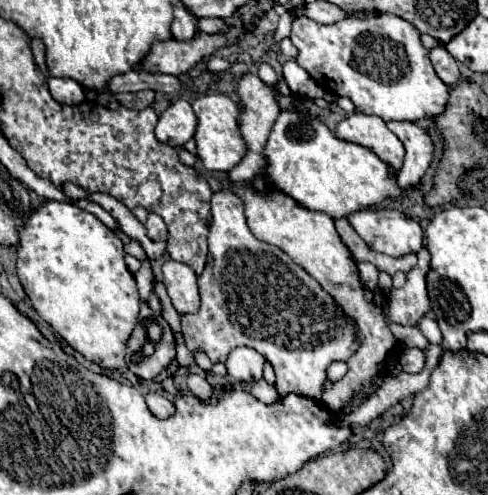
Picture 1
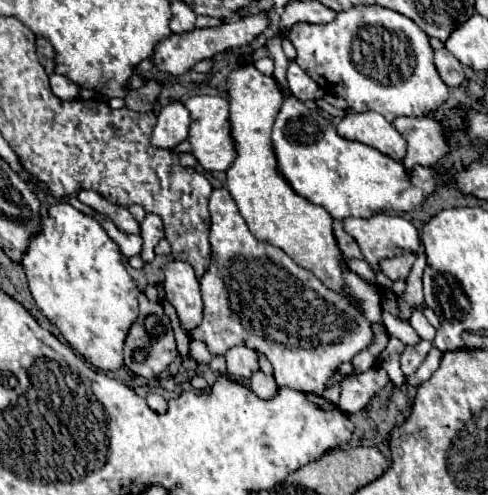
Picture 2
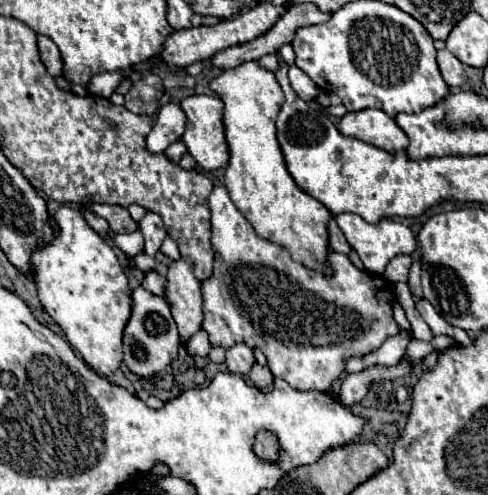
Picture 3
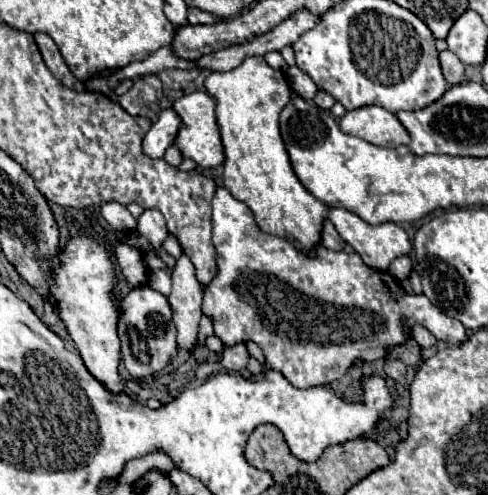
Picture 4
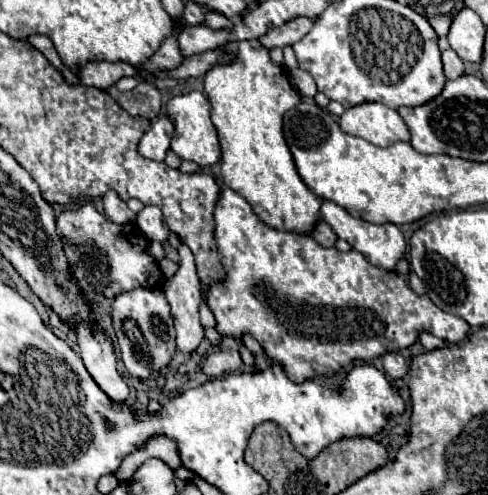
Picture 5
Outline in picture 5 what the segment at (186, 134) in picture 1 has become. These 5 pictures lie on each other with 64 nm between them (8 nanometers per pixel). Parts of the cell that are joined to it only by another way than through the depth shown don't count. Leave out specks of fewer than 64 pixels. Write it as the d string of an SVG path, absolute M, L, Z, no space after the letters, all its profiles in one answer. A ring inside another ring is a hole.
M160 116L152 128L142 136L140 140L140 154L148 160L156 160L156 162L162 162L168 148L170 148L170 140L172 140L172 134L174 134L174 124L168 116Z

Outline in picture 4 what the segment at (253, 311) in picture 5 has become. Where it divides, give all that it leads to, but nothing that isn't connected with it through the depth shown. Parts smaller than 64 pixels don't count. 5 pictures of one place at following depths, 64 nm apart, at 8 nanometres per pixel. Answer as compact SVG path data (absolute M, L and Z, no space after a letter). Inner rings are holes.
M218 188L212 198L212 242L218 254L216 256L218 274L208 286L204 286L202 312L208 318L212 318L214 336L218 336L226 346L234 346L238 342L248 342L248 340L256 342L266 356L266 366L270 370L274 368L276 372L280 372L296 388L328 386L330 382L340 380L356 358L364 358L366 362L384 358L388 346L398 346L406 342L400 326L400 316L406 316L410 328L414 324L426 326L442 342L460 344L468 338L466 328L458 320L444 316L444 312L440 312L424 294L416 296L416 294L404 292L396 280L388 278L386 274L374 268L368 268L358 254L332 252L324 246L318 246L316 256L310 258L304 252L296 250L288 240L264 234L258 228L250 208L238 202L236 198L232 198L226 188ZM254 272L276 276L280 282L286 282L284 286L300 290L298 294L306 294L306 298L302 298L300 306L292 304L290 310L286 310L284 314L280 312L276 320L274 318L262 320L258 314L258 308L254 308L248 302L246 278L248 274L254 274Z

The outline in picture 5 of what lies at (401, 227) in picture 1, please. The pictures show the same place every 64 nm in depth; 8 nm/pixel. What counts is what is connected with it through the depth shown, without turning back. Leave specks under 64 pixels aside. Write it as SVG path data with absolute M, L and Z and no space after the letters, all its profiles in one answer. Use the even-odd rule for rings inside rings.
M322 200L322 208L320 208L320 214L322 218L332 226L332 230L338 234L338 238L346 240L354 250L358 250L372 266L378 266L378 268L388 268L388 270L394 270L396 262L404 256L406 252L406 240L404 240L404 234L398 230L396 224L370 224L362 218L354 218L350 216L344 208L340 208L338 204L334 202L328 202L328 200Z

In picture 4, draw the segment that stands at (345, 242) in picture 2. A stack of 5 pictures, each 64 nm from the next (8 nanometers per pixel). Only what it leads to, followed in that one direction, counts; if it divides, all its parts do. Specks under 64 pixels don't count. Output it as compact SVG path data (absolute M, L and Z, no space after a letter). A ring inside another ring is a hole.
M326 220L324 230L322 230L322 246L328 250L344 250L344 240L340 238L340 234L336 232L330 220Z

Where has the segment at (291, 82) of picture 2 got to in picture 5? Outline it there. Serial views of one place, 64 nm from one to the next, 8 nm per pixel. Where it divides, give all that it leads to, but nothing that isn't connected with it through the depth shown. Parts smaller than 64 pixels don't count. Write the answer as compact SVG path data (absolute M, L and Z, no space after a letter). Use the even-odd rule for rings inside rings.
M294 68L288 72L290 74L290 82L294 84L294 88L300 92L300 96L306 96L306 98L312 98L318 90L316 90L316 82L314 78L304 72L302 68Z

